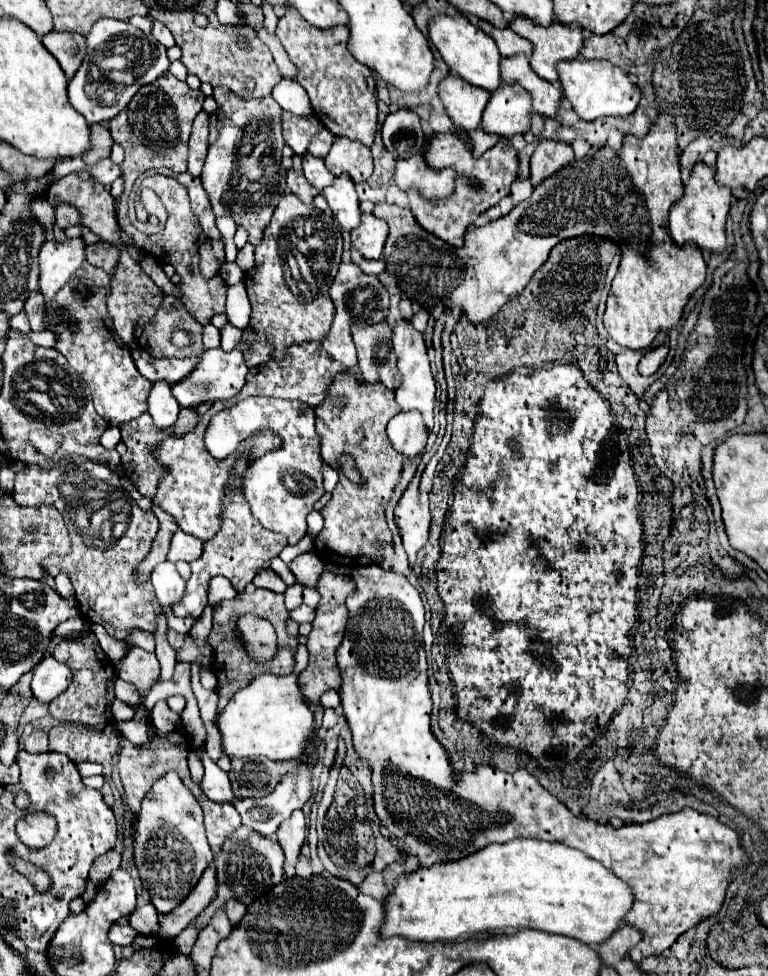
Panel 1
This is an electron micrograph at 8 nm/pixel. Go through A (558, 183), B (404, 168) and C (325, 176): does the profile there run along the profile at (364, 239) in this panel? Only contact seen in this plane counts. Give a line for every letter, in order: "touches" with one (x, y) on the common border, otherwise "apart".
A: touches (387, 228)
B: apart
C: apart

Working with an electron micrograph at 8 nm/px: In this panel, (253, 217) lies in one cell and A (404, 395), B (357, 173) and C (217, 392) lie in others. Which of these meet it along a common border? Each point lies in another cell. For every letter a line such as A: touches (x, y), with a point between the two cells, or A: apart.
A: apart
B: apart
C: apart

